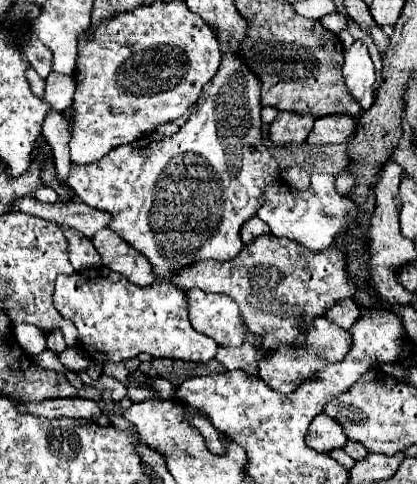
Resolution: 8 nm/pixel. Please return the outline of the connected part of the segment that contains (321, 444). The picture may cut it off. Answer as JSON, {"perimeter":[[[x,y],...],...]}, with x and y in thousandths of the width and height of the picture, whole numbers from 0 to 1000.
{"perimeter":[[[760,855],[751,864],[736,893],[736,921],[746,921],[770,938],[789,938],[794,930],[823,926],[827,917],[832,917],[832,897],[803,864],[784,855]]]}

